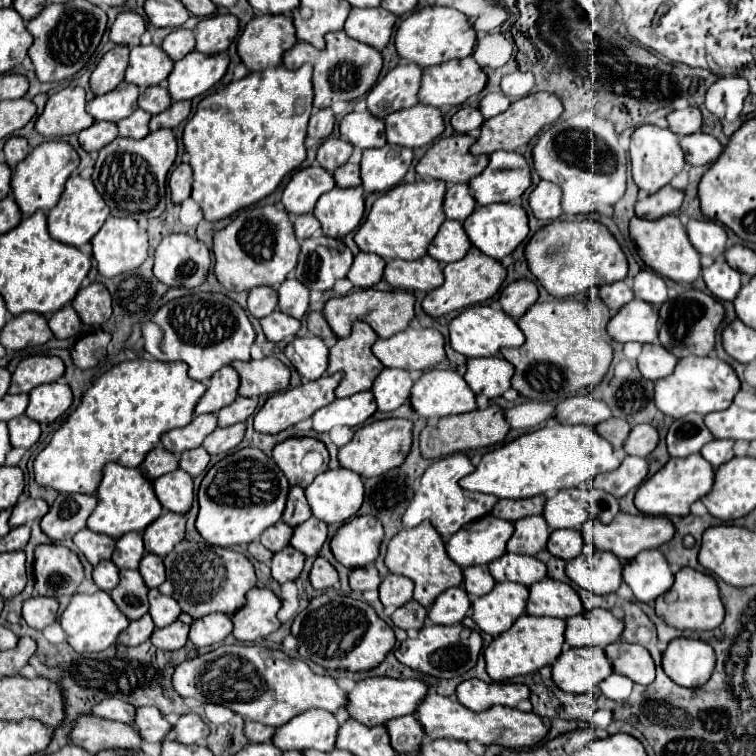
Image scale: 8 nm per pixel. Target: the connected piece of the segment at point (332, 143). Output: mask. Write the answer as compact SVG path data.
M327 138L317 150L317 162L327 172L335 172L341 164L349 160L353 146L341 138Z

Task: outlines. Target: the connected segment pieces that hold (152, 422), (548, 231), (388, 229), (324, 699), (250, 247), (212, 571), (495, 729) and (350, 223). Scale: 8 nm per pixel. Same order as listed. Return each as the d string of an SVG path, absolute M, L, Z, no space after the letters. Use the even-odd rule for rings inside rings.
M127 360L113 366L83 394L81 404L57 428L51 442L33 462L35 482L57 492L95 494L101 468L107 462L137 468L145 454L159 444L161 434L183 428L191 422L195 404L205 392L205 384L187 376L185 362Z
M597 220L551 222L543 226L525 246L525 260L531 274L555 298L579 294L591 286L619 282L627 276L627 258L613 234Z
M421 180L413 184L397 184L383 196L379 196L367 214L365 222L355 234L355 244L361 252L379 254L385 260L401 258L401 260L417 260L427 252L429 242L437 234L441 222L445 222L443 214L443 198L447 184L443 180Z
M259 644L219 646L213 652L185 660L175 668L173 686L183 698L223 704L245 720L263 722L273 728L287 724L293 716L311 708L337 714L347 706L347 692L337 686L333 676L319 676L303 660L289 658L281 650L269 650Z
M253 204L243 208L233 220L213 236L213 272L217 280L233 292L251 290L255 286L277 286L297 266L299 242L285 210L269 204Z
M183 540L175 550L171 550L171 554L163 558L163 562L167 580L159 586L159 592L177 600L181 610L191 618L203 618L211 612L223 612L231 616L233 612L243 608L245 594L257 582L253 564L243 554L229 548L211 546L207 542Z
M429 694L425 702L417 708L417 712L419 712L419 722L425 728L425 734L431 740L437 738L455 738L463 742L477 740L485 746L499 744L511 750L519 750L539 744L549 732L549 726L533 712L521 712L517 708L507 708L507 706L493 706L483 712L473 712L467 710L463 704L459 704L457 698L439 696L439 694Z
M335 186L319 198L313 214L321 222L321 230L325 236L341 240L361 224L363 212L365 202L361 188Z

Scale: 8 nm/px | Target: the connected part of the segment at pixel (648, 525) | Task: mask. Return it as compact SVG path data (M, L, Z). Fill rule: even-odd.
M619 512L611 524L603 524L595 520L595 546L599 550L613 552L621 560L631 560L635 558L641 550L649 548L659 548L661 544L667 544L673 538L673 524L667 516L631 516L625 512Z

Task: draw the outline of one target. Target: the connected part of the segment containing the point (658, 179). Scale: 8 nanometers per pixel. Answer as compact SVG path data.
M653 124L639 126L631 134L629 154L631 154L631 166L633 166L633 180L647 194L655 194L659 188L669 184L671 178L677 176L685 166L685 158L683 158L683 150L679 146L679 138L671 130L659 128Z

